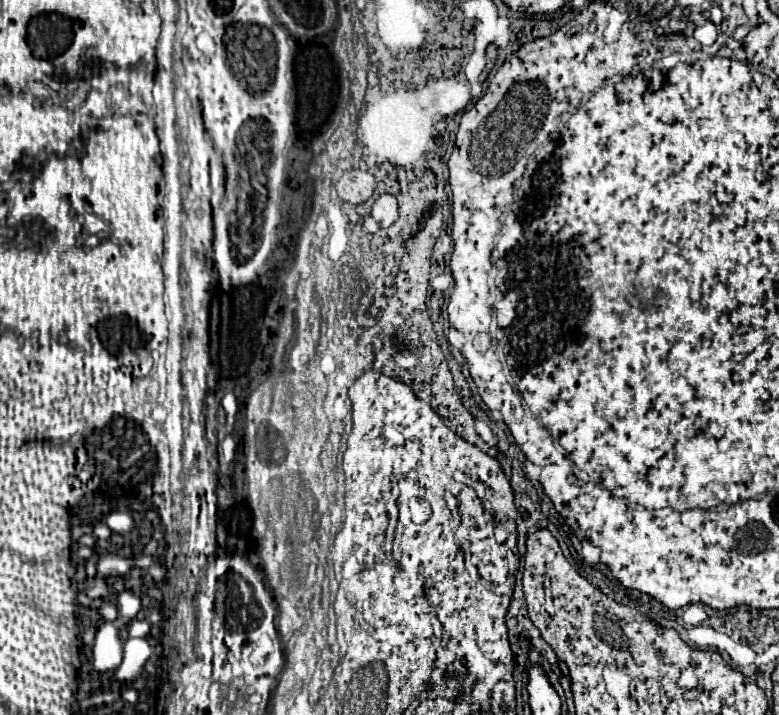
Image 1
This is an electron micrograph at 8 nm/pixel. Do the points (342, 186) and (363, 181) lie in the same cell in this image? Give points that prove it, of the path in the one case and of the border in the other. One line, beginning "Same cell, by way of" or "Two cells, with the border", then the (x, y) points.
Same cell, by way of (352, 185)

